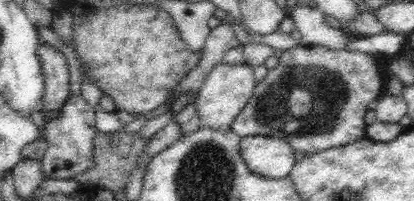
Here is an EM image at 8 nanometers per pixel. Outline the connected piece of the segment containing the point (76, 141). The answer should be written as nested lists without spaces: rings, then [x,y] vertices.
[[[72,94],[62,106],[58,116],[50,116],[45,119],[45,139],[48,148],[41,161],[41,169],[46,178],[52,179],[74,179],[76,174],[86,172],[92,168],[94,134],[98,131],[95,127],[96,115],[95,109],[85,103],[82,94],[72,97]]]

